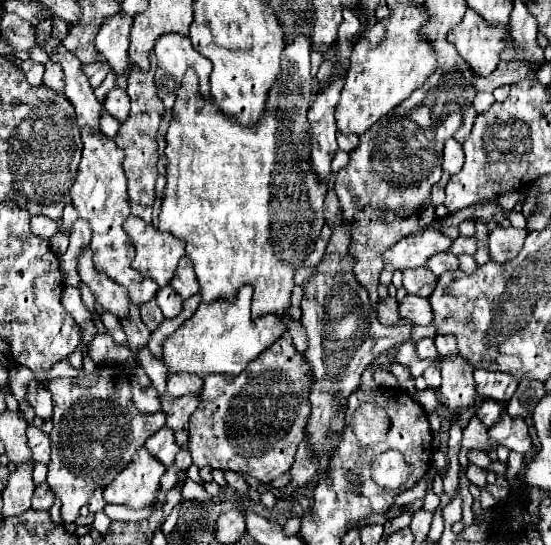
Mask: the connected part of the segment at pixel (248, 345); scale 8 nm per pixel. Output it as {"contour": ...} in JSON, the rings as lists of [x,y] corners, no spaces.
{"contour":[[[243,285],[233,299],[215,299],[201,303],[191,319],[187,319],[165,343],[163,343],[163,361],[171,373],[187,371],[199,377],[209,373],[227,373],[239,375],[243,367],[253,361],[259,353],[271,347],[285,331],[283,319],[277,315],[251,317],[251,297],[253,287]]]}

